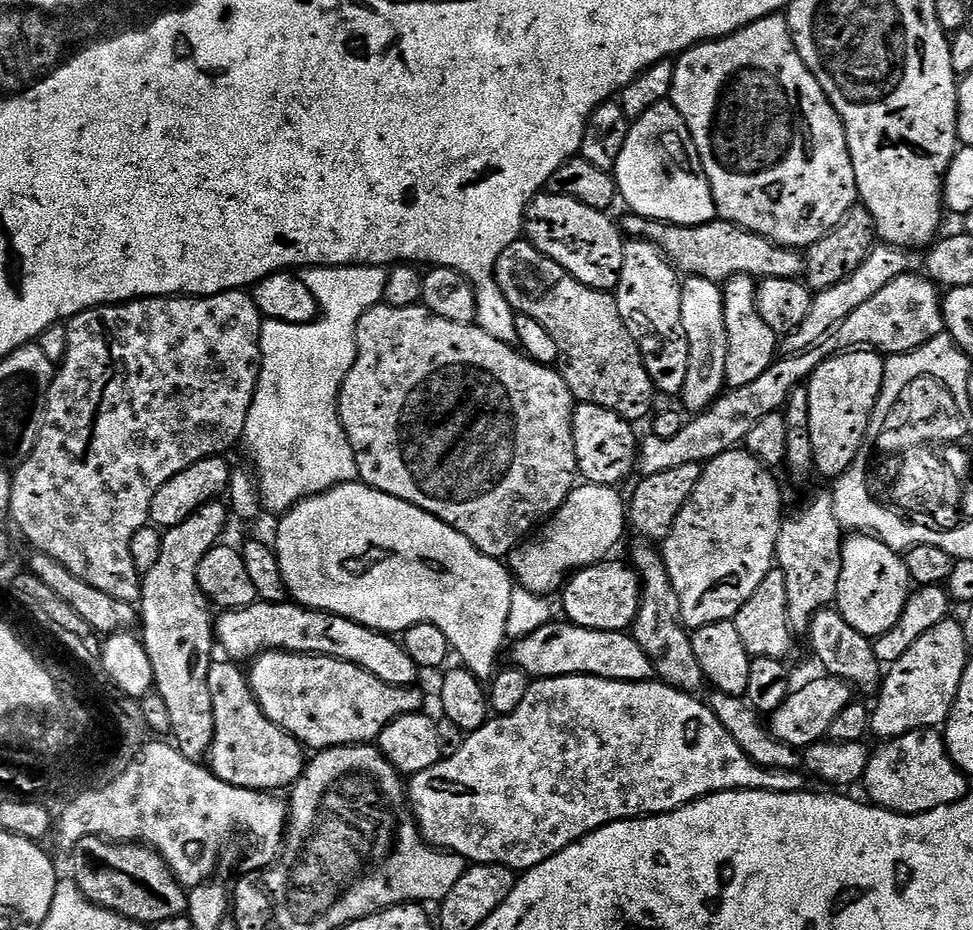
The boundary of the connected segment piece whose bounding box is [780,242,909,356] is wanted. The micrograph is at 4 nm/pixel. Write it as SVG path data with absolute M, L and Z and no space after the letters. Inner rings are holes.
M883 242L873 245L870 254L865 262L862 262L858 270L849 273L848 277L842 282L836 283L832 287L819 289L814 295L810 306L810 311L806 314L802 324L796 327L780 342L780 350L783 355L793 356L806 350L811 343L829 332L830 329L840 324L847 314L853 313L858 306L862 306L867 299L882 290L896 277L905 275L908 271L909 253L902 248L894 247Z

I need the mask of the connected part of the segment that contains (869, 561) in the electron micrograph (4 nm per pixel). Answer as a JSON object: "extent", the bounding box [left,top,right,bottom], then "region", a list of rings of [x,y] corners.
{"extent":[834,534,910,638],"region":[[[852,534],[843,541],[840,553],[842,554],[842,574],[838,578],[838,594],[834,608],[840,612],[855,630],[869,638],[875,638],[886,634],[902,618],[902,610],[908,601],[910,581],[908,571],[904,565],[904,557],[901,553],[891,549],[886,542],[873,534]]]}

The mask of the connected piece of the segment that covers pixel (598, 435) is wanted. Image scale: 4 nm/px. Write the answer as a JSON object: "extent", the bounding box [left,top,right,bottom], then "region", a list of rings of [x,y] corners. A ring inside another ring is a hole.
{"extent":[572,403,638,486],"region":[[[577,403],[572,414],[576,466],[579,475],[590,484],[620,486],[634,472],[638,435],[631,423],[602,406]],[[585,476],[585,477],[584,477]]]}

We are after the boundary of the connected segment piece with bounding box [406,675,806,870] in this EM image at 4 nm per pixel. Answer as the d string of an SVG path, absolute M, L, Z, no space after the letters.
M549 676L536 678L531 681L526 690L526 698L522 698L522 706L505 716L493 715L478 730L467 733L462 742L462 750L458 754L446 756L440 759L430 770L422 770L417 776L407 781L406 791L408 803L412 814L416 818L416 824L420 828L420 835L432 845L446 852L455 852L461 861L478 864L500 864L504 868L513 870L527 870L537 868L542 862L546 862L554 854L566 850L574 842L578 842L583 836L590 835L597 828L614 823L615 820L635 820L646 816L660 816L663 812L673 812L682 806L686 806L695 800L701 800L703 796L712 796L716 792L791 792L805 791L805 773L797 770L774 770L763 768L746 758L742 746L734 742L734 738L718 722L718 718L712 713L711 707L704 704L695 695L687 692L679 692L668 684L659 682L645 682L631 684L630 682L618 682L607 680L597 676Z

